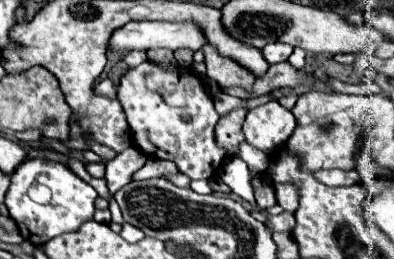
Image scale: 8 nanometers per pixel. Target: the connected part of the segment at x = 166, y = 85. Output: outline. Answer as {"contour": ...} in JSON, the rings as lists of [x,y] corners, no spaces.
{"contour":[[[144,61],[142,65],[128,69],[118,85],[118,99],[122,103],[122,109],[126,113],[128,125],[130,125],[130,139],[134,147],[138,147],[146,157],[164,159],[176,163],[178,171],[188,175],[190,179],[214,179],[218,177],[218,169],[228,159],[228,151],[218,147],[214,137],[214,127],[218,123],[218,113],[214,109],[214,99],[206,93],[202,79],[186,67],[172,67],[164,69],[152,61]]]}

